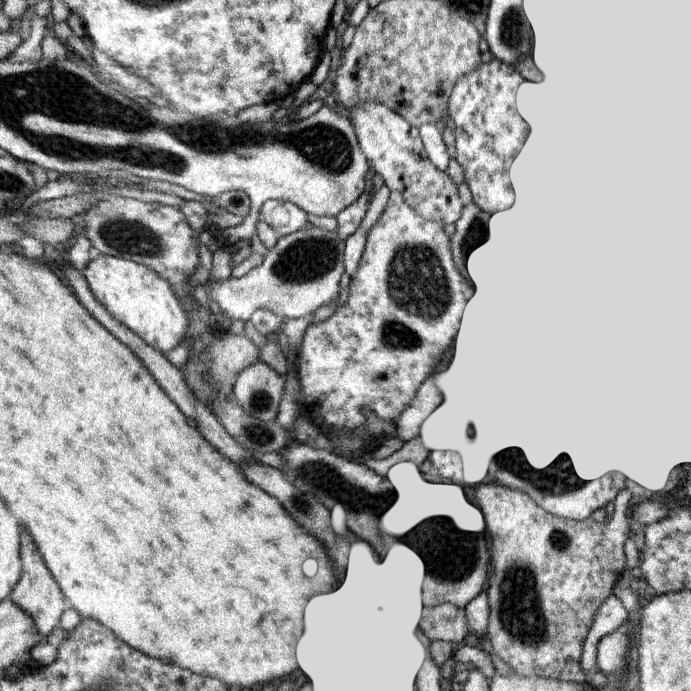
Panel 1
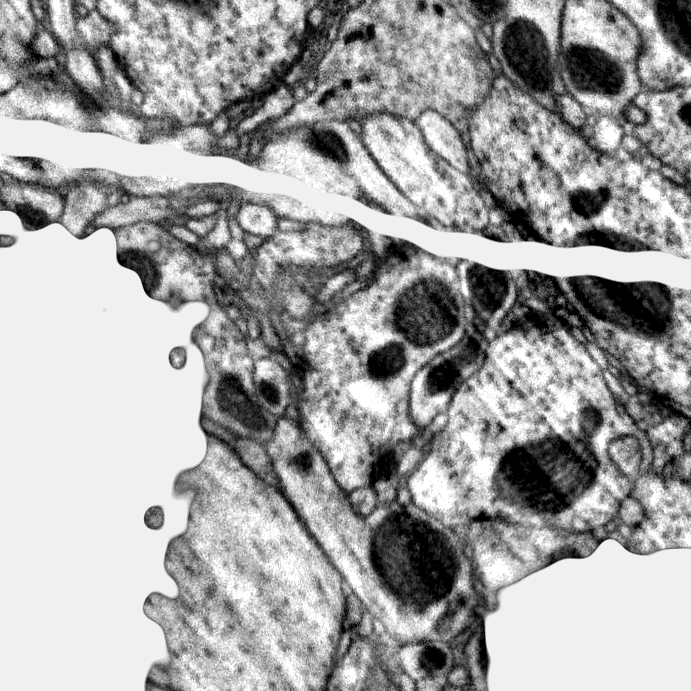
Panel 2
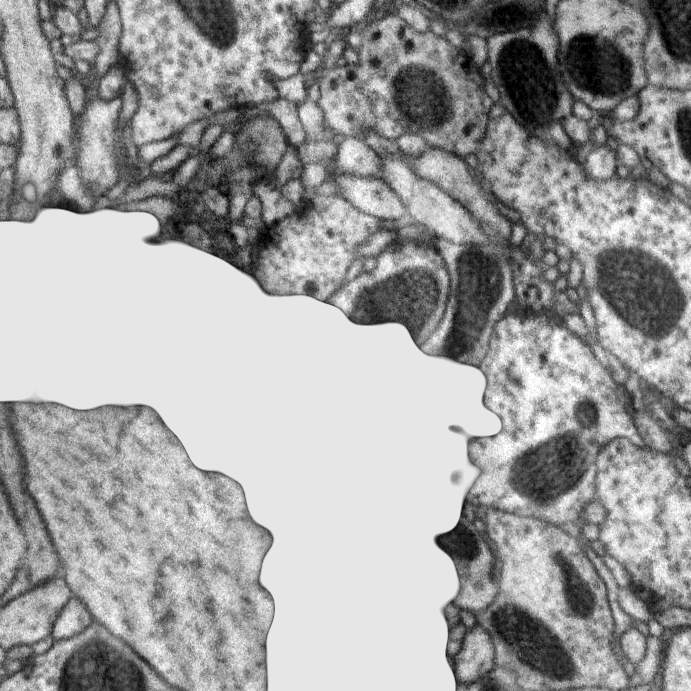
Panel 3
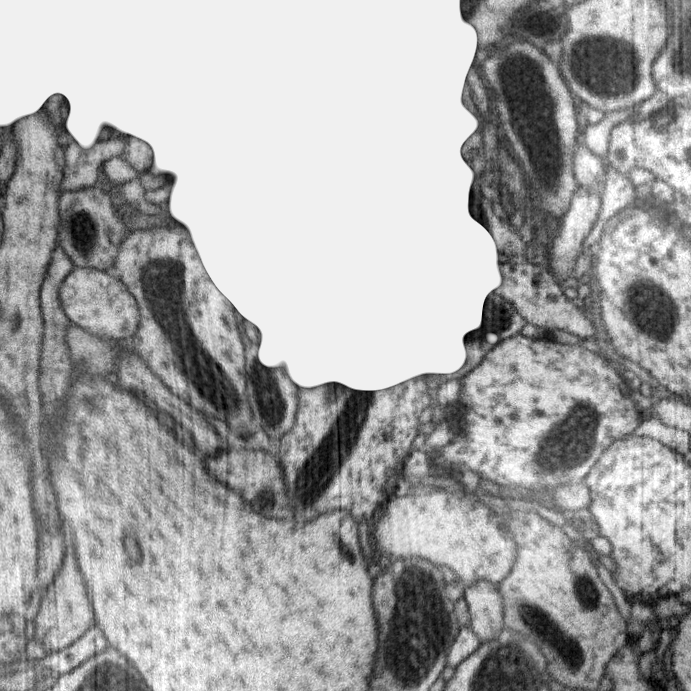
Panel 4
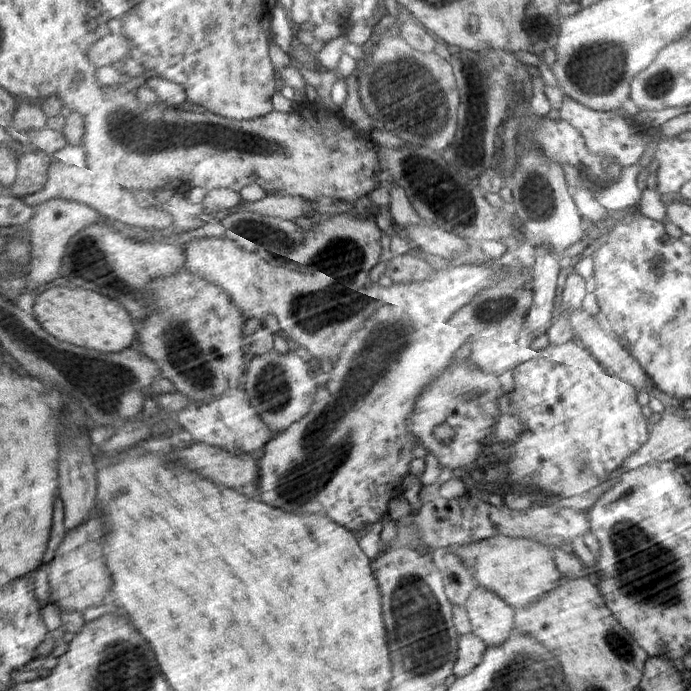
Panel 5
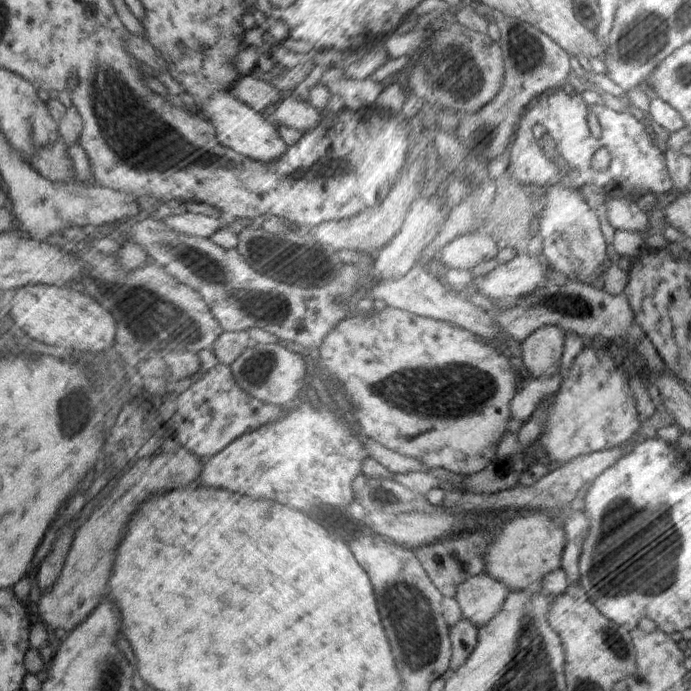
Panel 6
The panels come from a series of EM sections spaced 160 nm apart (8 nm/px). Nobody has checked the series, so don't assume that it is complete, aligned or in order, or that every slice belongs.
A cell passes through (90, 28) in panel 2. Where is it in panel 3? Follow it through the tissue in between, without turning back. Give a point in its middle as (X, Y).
(110, 30)

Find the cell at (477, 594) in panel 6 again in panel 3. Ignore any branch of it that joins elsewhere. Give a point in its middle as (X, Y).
(477, 658)

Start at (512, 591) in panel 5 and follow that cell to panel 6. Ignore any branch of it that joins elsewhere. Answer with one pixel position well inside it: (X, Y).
(530, 548)

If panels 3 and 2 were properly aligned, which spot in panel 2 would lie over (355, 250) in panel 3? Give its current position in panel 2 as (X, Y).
(358, 266)

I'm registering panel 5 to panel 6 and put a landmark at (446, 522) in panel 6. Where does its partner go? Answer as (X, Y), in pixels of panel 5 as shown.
(458, 526)

